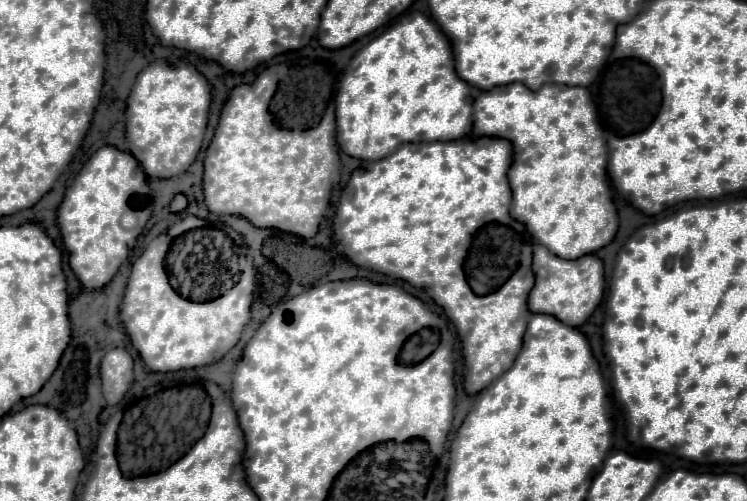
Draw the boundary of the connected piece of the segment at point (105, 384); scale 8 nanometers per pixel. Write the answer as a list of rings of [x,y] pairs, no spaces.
[[[116,348],[116,350],[110,350],[102,364],[100,364],[100,378],[102,378],[102,394],[104,394],[104,400],[114,406],[118,404],[124,394],[128,392],[132,380],[134,380],[134,374],[132,374],[132,356],[124,350],[124,348]]]

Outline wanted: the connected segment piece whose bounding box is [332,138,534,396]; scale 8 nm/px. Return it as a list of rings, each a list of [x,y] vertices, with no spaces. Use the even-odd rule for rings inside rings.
[[[460,138],[454,142],[402,144],[394,154],[390,154],[378,162],[362,164],[358,170],[352,172],[352,178],[340,196],[338,210],[332,218],[332,236],[334,236],[336,244],[342,246],[344,256],[348,258],[350,264],[368,268],[372,272],[390,276],[394,280],[404,280],[414,288],[422,288],[444,310],[444,314],[454,322],[456,332],[462,342],[462,358],[464,358],[464,366],[466,366],[466,376],[462,378],[462,386],[472,396],[482,392],[484,388],[488,388],[498,376],[502,376],[502,372],[506,372],[506,368],[510,368],[510,364],[514,362],[514,356],[520,352],[522,336],[526,330],[526,320],[530,316],[526,300],[528,300],[530,288],[534,286],[534,274],[530,268],[534,244],[532,244],[532,238],[526,232],[526,228],[510,216],[512,192],[510,192],[508,176],[506,176],[510,162],[512,162],[510,142],[506,142],[502,138]]]

